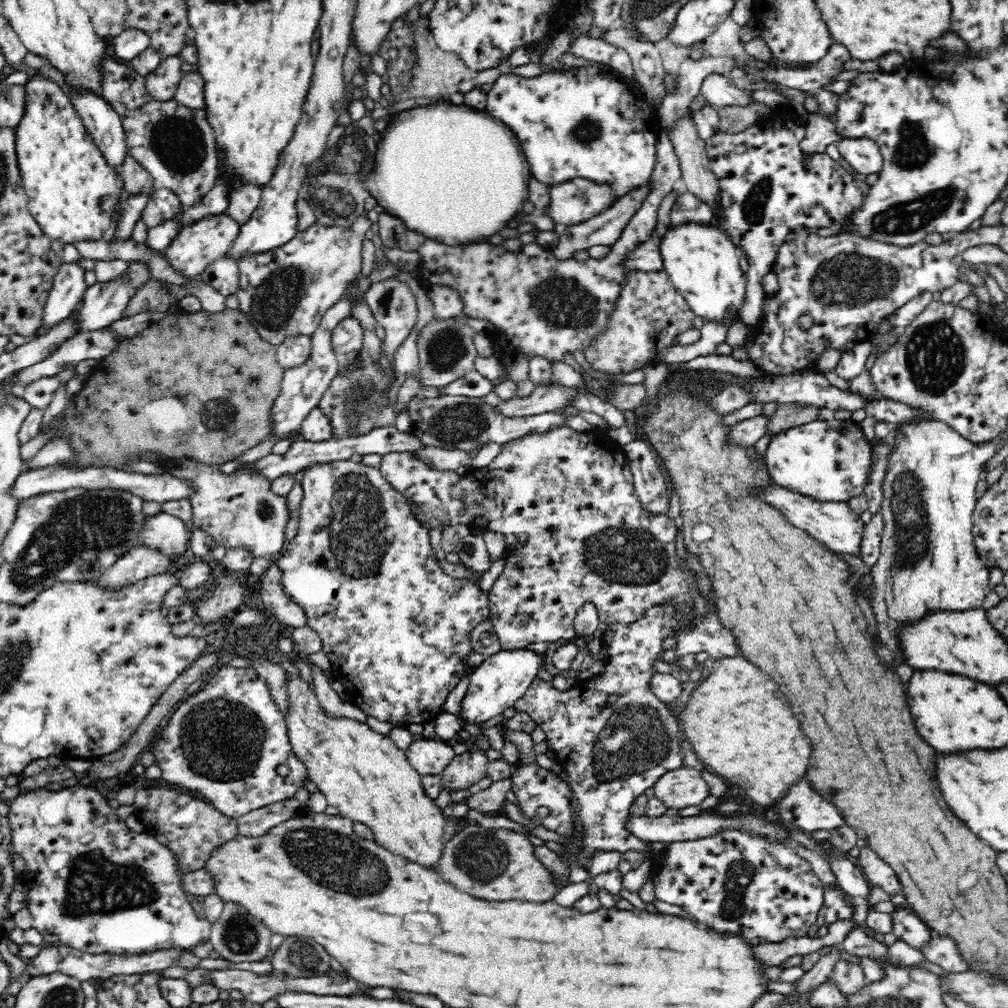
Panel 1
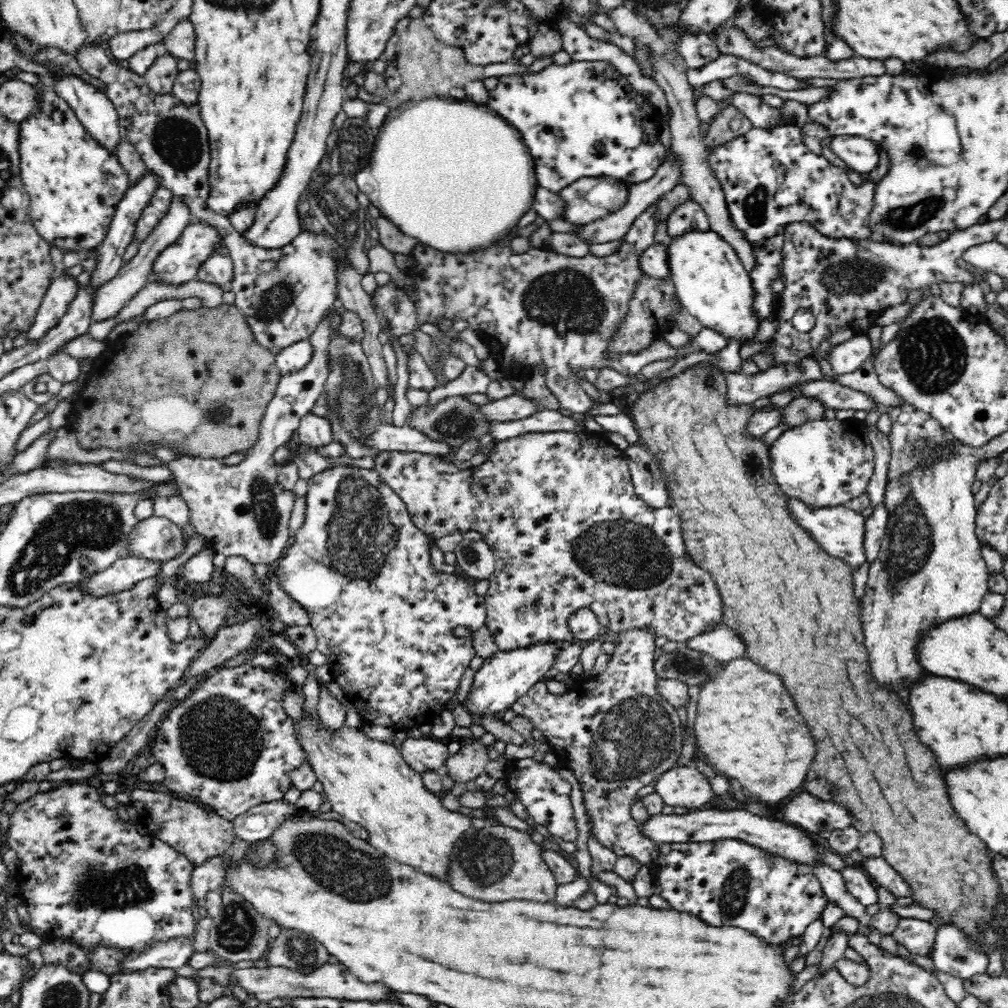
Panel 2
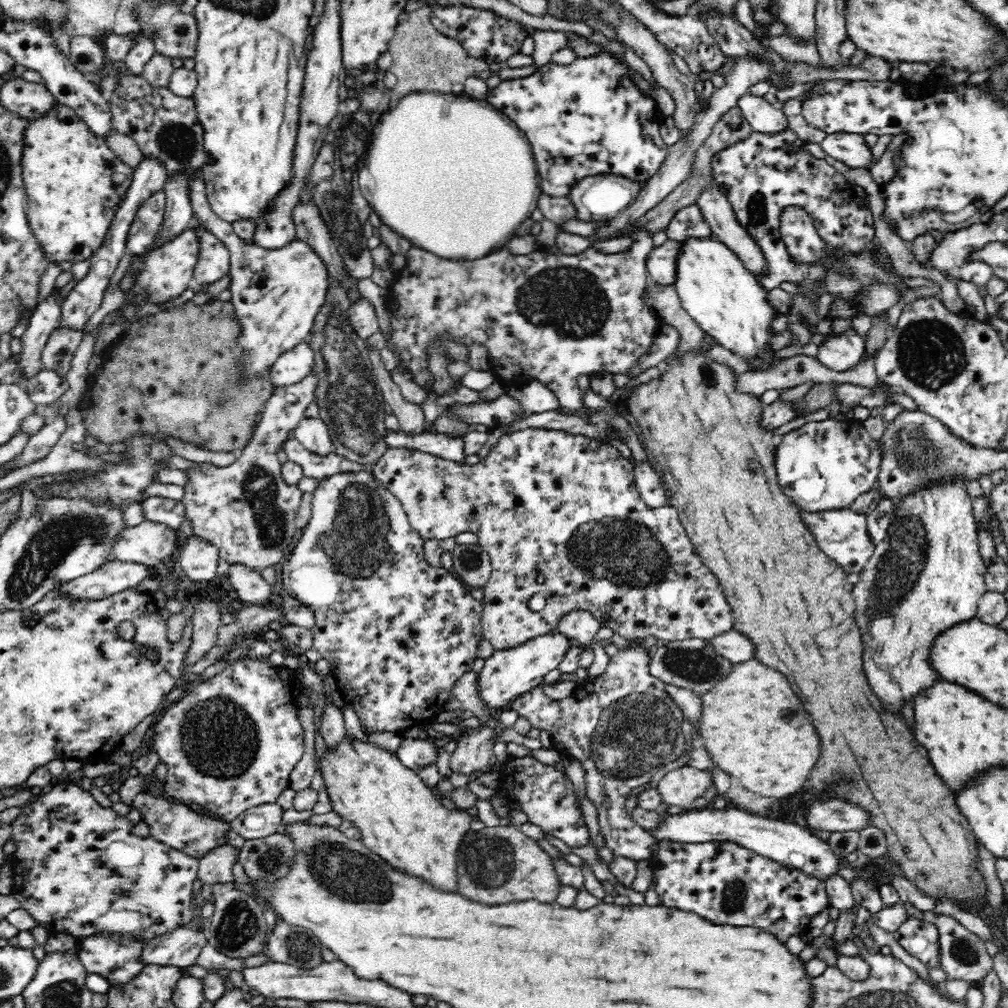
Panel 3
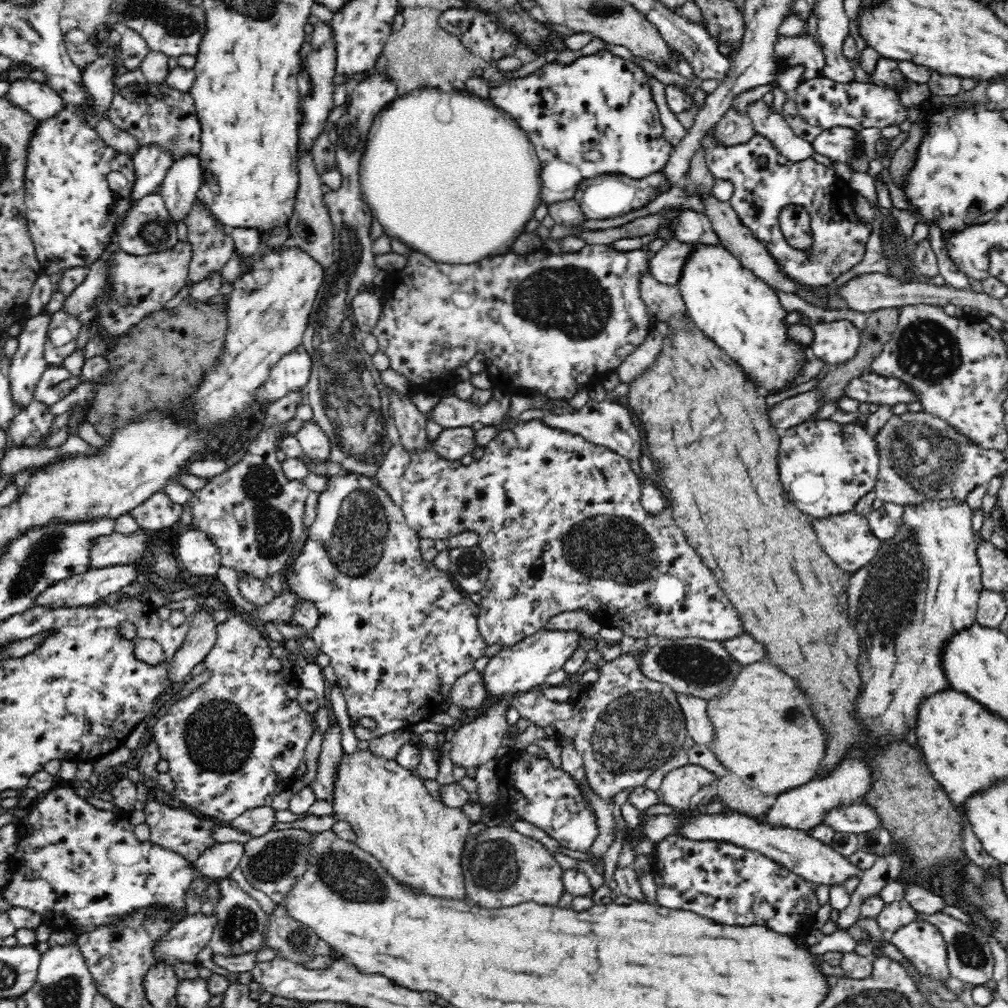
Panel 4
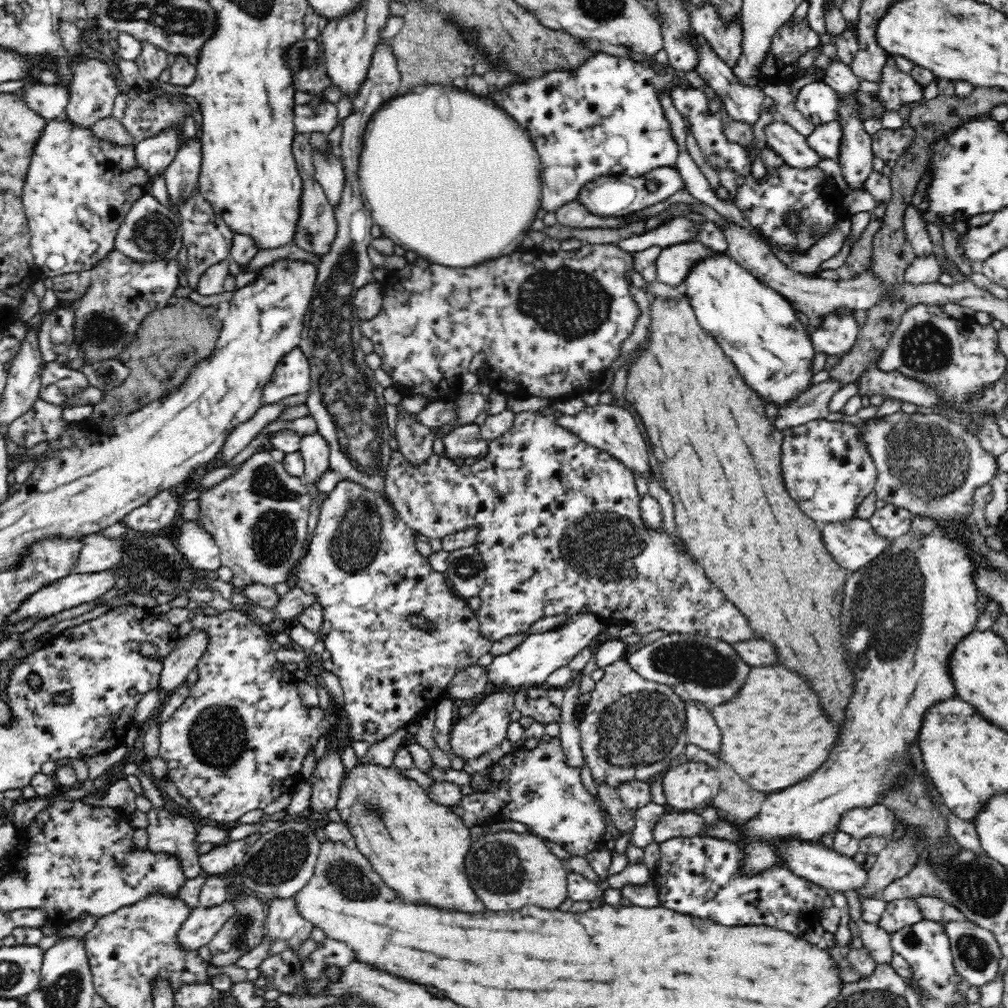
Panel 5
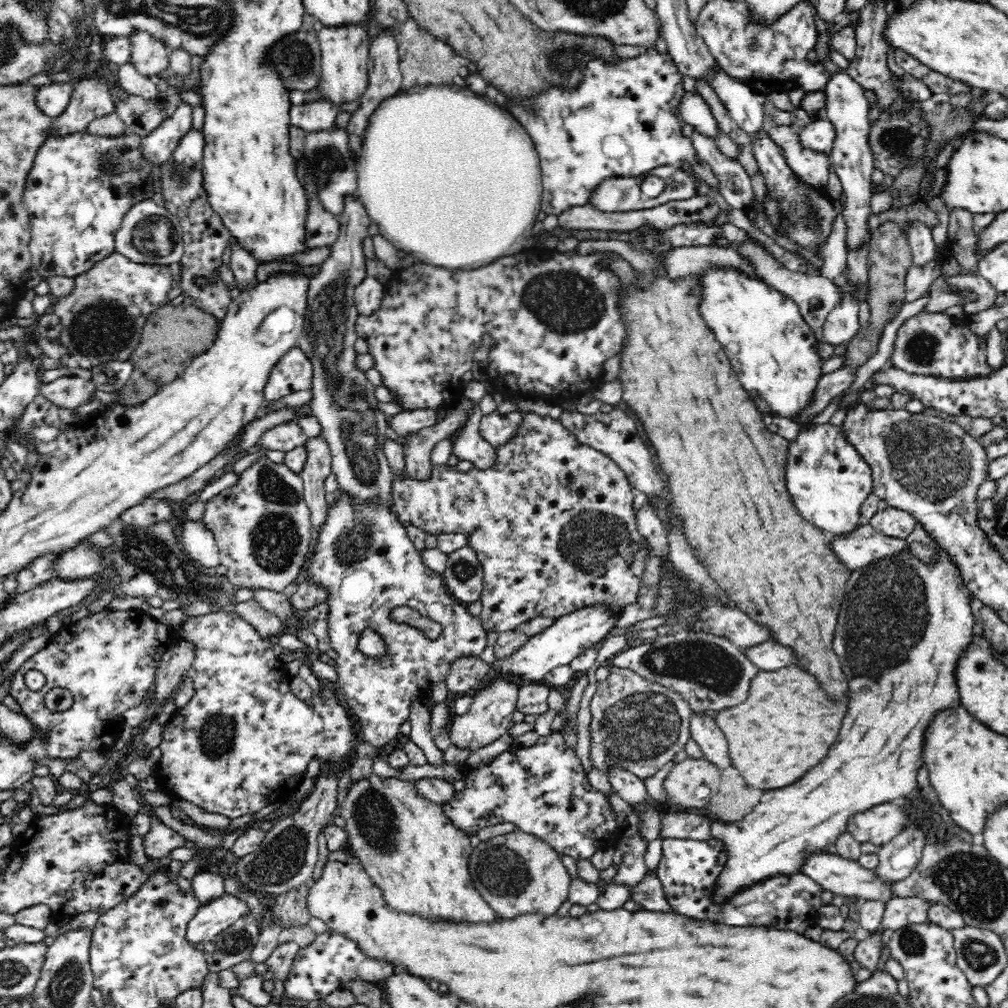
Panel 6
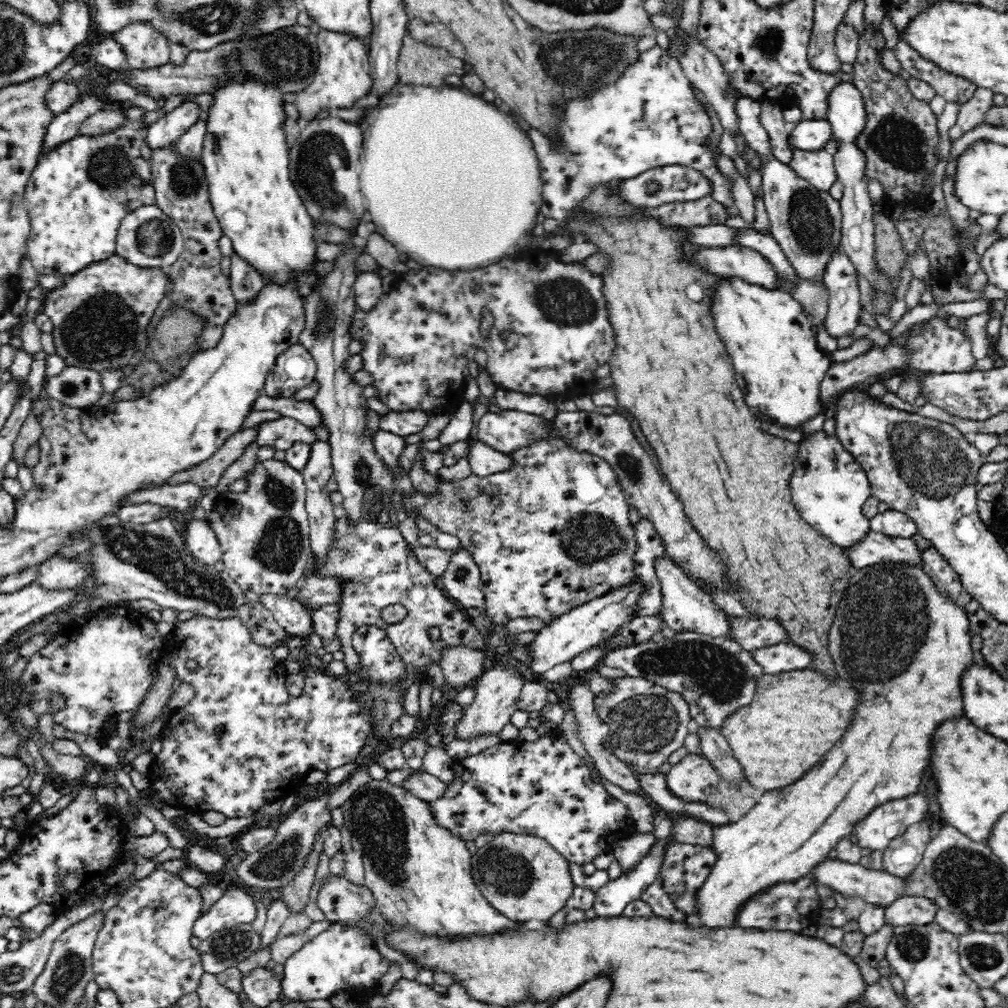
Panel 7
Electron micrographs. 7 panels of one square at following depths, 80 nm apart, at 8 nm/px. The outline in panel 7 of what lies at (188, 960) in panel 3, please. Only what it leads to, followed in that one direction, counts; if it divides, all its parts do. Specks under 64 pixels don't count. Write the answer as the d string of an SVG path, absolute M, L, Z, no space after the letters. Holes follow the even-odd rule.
M240 889L224 891L208 912L199 914L191 931L196 938L206 940L218 930L246 922L252 924L257 914L256 901L250 893Z

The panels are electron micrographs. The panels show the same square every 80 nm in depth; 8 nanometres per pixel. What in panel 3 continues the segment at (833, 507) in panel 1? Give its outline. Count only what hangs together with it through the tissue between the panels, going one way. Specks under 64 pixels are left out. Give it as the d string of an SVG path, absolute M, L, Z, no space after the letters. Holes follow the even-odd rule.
M848 507L821 510L820 512L808 512L800 508L799 517L813 534L817 545L824 551L824 554L842 565L854 577L861 572L873 555L875 547L868 536L866 514L857 513Z

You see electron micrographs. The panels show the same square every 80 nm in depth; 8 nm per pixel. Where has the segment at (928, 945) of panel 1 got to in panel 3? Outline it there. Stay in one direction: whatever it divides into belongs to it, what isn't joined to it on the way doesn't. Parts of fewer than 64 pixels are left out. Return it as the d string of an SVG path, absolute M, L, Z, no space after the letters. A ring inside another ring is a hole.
M904 902L904 908L909 916L916 916L918 920L924 919L937 926L939 932L937 959L939 960L939 967L949 978L964 980L972 985L980 984L986 978L992 970L992 957L986 951L985 943L978 935L968 931L953 917L920 910L911 902Z

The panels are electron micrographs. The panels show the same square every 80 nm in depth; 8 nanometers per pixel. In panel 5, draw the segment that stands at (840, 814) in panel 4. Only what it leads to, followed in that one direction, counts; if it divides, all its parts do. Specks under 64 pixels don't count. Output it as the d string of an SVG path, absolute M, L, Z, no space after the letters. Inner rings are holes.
M880 804L843 812L837 822L837 830L858 840L866 836L886 836L889 840L895 837L892 813Z

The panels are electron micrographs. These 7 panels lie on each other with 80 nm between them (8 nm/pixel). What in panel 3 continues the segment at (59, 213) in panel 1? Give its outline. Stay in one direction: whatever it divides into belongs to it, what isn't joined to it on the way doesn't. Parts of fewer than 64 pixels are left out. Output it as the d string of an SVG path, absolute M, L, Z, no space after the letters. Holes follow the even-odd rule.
M52 102L51 107L38 118L28 120L24 129L21 152L21 178L28 193L28 221L49 262L88 260L104 244L110 223L118 205L125 199L133 179L133 170L124 164L106 142L96 136L78 115L65 104ZM114 174L122 174L122 182L114 182Z

